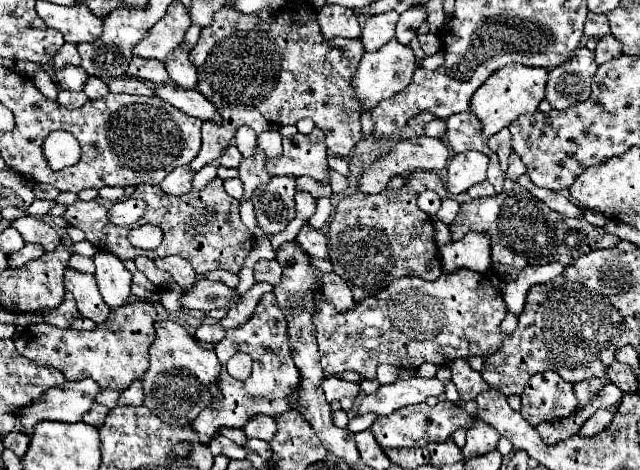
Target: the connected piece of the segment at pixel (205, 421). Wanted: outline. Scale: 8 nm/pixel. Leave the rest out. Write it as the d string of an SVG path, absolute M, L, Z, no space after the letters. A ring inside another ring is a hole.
M266 293L260 299L250 321L246 321L242 327L228 329L222 343L216 345L216 355L218 355L220 363L226 363L238 351L246 351L252 355L252 359L254 359L252 375L246 381L238 381L238 379L230 377L230 373L226 371L226 365L222 365L224 371L220 373L220 381L218 381L222 399L212 401L212 405L208 409L204 409L192 421L194 429L198 429L198 435L206 443L210 443L214 431L220 427L244 427L246 421L250 421L254 415L260 415L260 413L282 415L282 413L294 409L290 403L290 397L300 389L302 375L298 373L298 367L294 365L286 317L284 317L282 309L276 305L274 293Z

